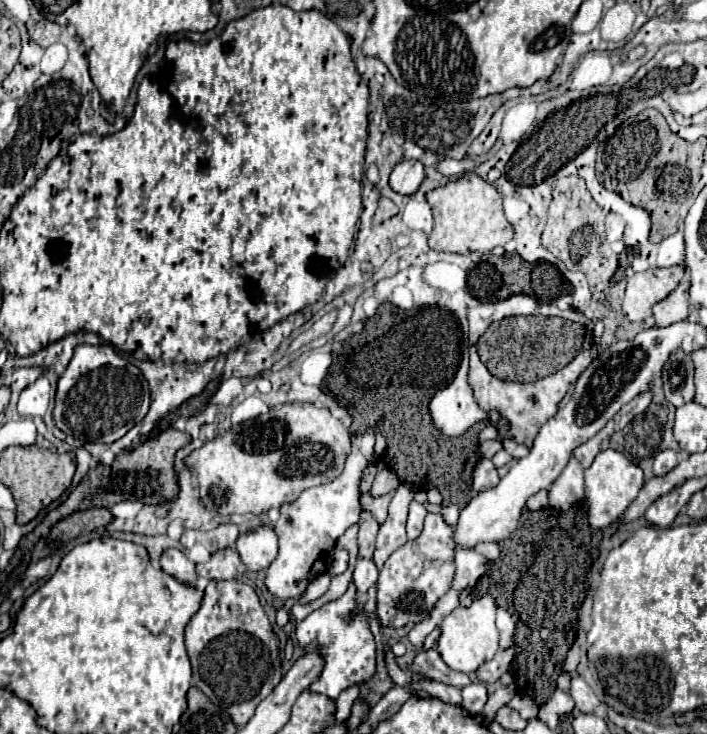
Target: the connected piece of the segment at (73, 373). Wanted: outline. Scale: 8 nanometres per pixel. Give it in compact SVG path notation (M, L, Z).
M81 344L59 378L53 418L59 430L79 442L113 444L139 424L149 410L149 386L139 368L123 360L109 344Z

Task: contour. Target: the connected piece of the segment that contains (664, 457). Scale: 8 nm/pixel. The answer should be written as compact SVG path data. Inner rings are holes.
M663 450L655 456L655 464L653 464L653 474L655 476L663 476L669 470L673 470L679 464L679 458L673 450Z

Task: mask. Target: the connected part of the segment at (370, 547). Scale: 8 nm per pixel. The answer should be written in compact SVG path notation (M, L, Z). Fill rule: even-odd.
M369 512L361 514L359 520L359 558L371 558L375 550L375 536L377 536L379 524Z

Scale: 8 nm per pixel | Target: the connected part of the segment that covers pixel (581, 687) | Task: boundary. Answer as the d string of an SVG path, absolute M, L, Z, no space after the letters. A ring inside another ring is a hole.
M577 674L571 680L571 696L575 700L575 710L581 714L593 714L595 708L601 704L601 700L595 696L593 688Z

